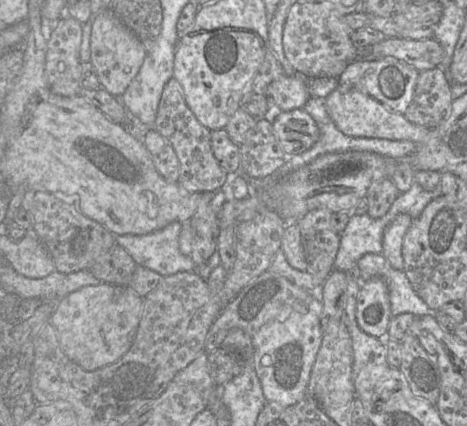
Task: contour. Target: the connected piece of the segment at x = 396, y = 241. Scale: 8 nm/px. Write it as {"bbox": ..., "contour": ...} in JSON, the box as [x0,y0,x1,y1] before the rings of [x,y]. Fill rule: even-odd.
{"bbox":[382,214,413,270],"contour":[[[398,214],[385,228],[382,240],[382,254],[396,270],[404,269],[402,246],[405,234],[411,226],[413,218],[406,214]]]}

